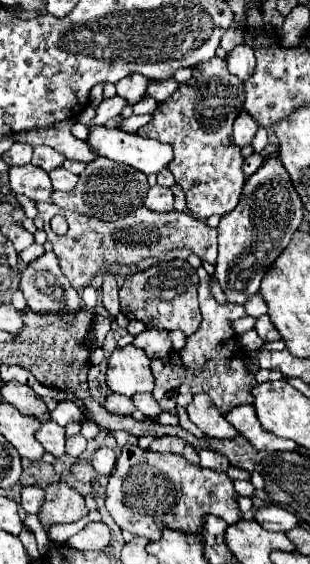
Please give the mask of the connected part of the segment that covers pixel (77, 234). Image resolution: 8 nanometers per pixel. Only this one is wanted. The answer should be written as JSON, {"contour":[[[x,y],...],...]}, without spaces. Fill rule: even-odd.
{"contour":[[[32,201],[38,209],[38,217],[44,221],[44,231],[48,235],[48,241],[54,245],[54,253],[60,261],[62,273],[70,279],[70,285],[74,289],[82,289],[90,285],[94,275],[98,271],[104,271],[112,263],[116,265],[136,265],[138,261],[146,257],[158,257],[164,251],[170,249],[190,249],[196,253],[202,261],[216,263],[216,229],[208,227],[204,221],[192,217],[190,213],[156,213],[146,207],[138,207],[136,211],[128,213],[126,217],[108,223],[100,221],[96,217],[88,217],[82,213],[66,211],[56,207],[54,203],[44,203],[44,201]],[[54,215],[64,215],[68,221],[68,235],[58,237],[50,229],[50,219]]]}

